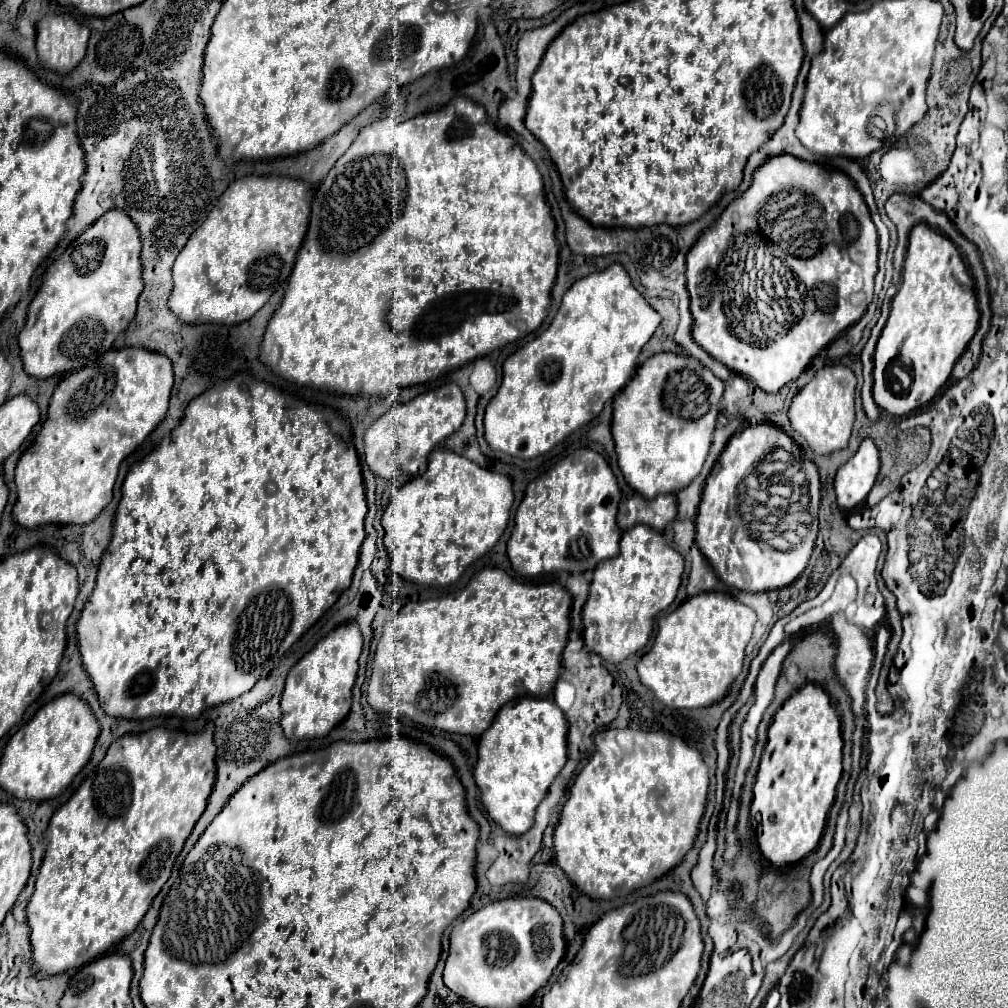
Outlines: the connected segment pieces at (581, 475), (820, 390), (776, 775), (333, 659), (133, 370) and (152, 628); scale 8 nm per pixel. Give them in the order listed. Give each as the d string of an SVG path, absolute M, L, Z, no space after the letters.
M589 448L575 450L527 486L507 542L511 566L523 576L543 572L581 574L593 570L601 560L615 558L621 538L615 524L619 500L621 490L607 460Z
M825 366L817 370L815 378L795 394L787 412L791 420L791 428L807 440L809 448L815 454L831 454L847 448L851 438L853 418L855 418L855 410L853 410L855 384L857 384L857 378L851 368Z
M817 684L803 686L777 710L767 732L767 744L757 770L751 804L751 826L759 842L759 852L773 866L795 864L817 848L825 828L827 812L835 798L835 786L841 778L841 748L843 740L839 730L839 716L835 714L829 696Z
M347 622L329 632L307 652L289 672L281 698L281 728L287 738L325 738L351 710L351 688L357 678L357 660L363 638L355 622Z
M137 348L109 350L101 364L87 366L63 378L51 396L49 414L35 444L25 450L17 462L17 502L13 508L13 520L23 528L39 528L43 524L89 524L95 520L113 498L113 486L123 458L129 456L165 418L171 388L171 360L159 352Z
M237 374L231 380L227 380L221 386L213 386L209 390L205 390L203 394L199 394L197 398L193 398L185 410L185 418L181 420L181 424L171 432L167 442L161 442L151 454L147 454L141 462L137 462L131 472L127 474L125 482L123 482L123 498L117 506L117 516L115 516L115 524L113 524L113 538L107 546L107 550L103 552L101 558L101 566L99 566L99 574L97 574L97 584L81 612L81 618L77 620L77 634L79 634L79 652L81 652L81 660L85 666L85 672L89 676L89 680L93 682L93 688L97 692L97 698L103 706L103 710L109 716L119 716L119 718L127 718L127 720L145 720L145 718L153 718L153 716L181 716L181 718L199 718L203 710L231 702L239 696L243 696L245 692L249 692L257 680L265 678L275 664L285 656L285 652L299 640L299 636L303 632L307 632L321 616L327 608L331 608L337 598L349 588L351 584L351 576L353 570L357 566L359 560L359 546L365 540L365 528L363 528L363 520L367 514L367 500L365 500L365 488L363 488L363 478L361 478L361 466L359 466L359 458L357 458L357 450L353 446L353 434L351 428L347 424L347 420L343 420L335 410L331 408L315 405L312 403L295 404L295 400L291 396L283 396L277 388L273 388L267 382L261 382L249 374Z

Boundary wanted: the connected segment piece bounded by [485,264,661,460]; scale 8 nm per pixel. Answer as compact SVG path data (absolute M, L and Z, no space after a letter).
M621 264L575 282L565 292L549 328L505 360L503 382L485 410L487 444L529 460L589 424L599 416L603 404L631 380L637 356L659 322L661 316L633 288Z

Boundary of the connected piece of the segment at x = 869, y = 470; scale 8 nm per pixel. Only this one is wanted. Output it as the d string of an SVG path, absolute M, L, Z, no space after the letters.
M865 438L857 454L835 474L835 494L841 512L851 512L865 502L879 474L879 450L871 438Z

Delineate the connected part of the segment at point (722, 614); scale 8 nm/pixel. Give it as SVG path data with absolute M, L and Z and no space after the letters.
M703 592L683 602L671 614L659 618L657 624L659 624L659 632L655 636L655 642L651 650L643 654L637 664L637 674L643 686L653 690L655 698L669 708L703 708L719 702L741 672L745 646L751 640L755 626L755 612L749 606L735 600L731 594Z

